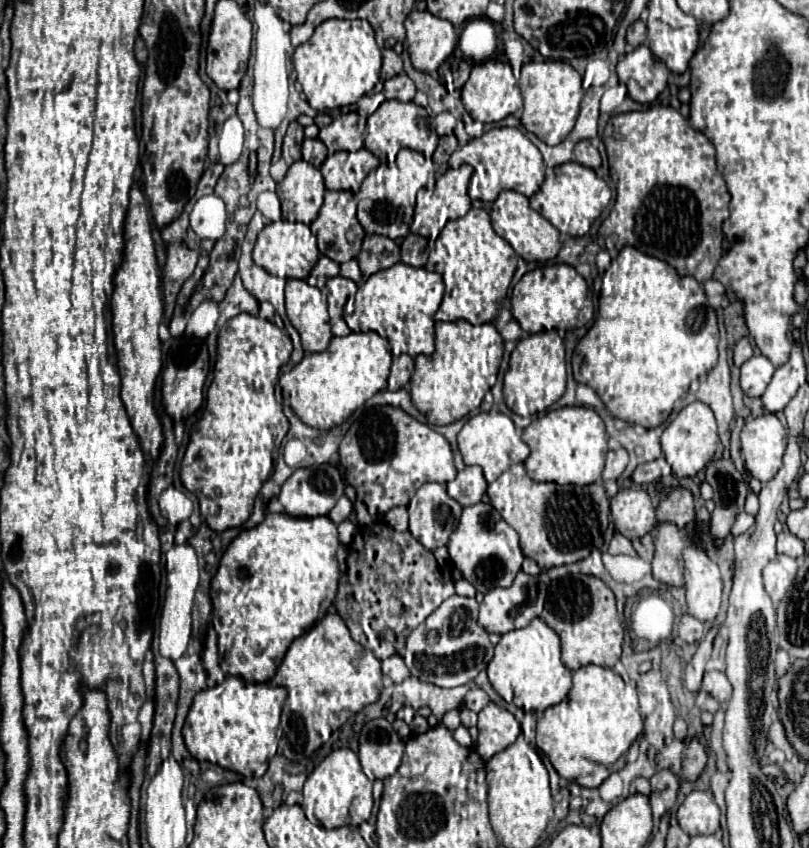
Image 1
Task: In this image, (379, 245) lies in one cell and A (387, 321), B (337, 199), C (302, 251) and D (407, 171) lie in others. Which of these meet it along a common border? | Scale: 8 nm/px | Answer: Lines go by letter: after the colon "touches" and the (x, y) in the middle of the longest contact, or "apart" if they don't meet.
A: touches (382, 269)
B: touches (361, 246)
C: apart
D: touches (381, 235)

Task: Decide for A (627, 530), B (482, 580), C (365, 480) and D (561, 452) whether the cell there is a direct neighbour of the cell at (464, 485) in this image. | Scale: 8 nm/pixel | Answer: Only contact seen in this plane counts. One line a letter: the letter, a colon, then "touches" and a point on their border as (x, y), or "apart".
A: apart
B: touches (472, 504)
C: touches (452, 479)
D: apart

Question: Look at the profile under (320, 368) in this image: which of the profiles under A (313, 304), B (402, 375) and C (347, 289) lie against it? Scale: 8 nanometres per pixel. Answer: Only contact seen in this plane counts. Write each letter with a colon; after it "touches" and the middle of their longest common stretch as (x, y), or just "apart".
A: touches (320, 351)
B: touches (389, 372)
C: touches (343, 335)

